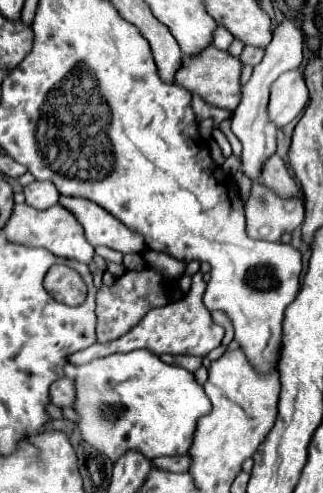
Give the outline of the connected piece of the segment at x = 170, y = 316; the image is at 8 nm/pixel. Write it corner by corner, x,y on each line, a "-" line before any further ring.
197,272
197,274
193,274
193,286
185,298
147,312
145,318
135,328
131,328
125,336
121,336
113,342
93,344
91,348
73,352
71,356
67,356
67,362
79,366
79,364
87,364
89,360
95,360
101,356
109,356
115,352
131,352
131,350
139,350
139,348
147,348
157,356
161,356
161,354
175,354
175,356
189,354
189,356
201,356
201,358
207,356
213,348
217,348
221,344
225,330
213,322
211,312
203,306
203,302
201,302
203,292
205,292
203,272

